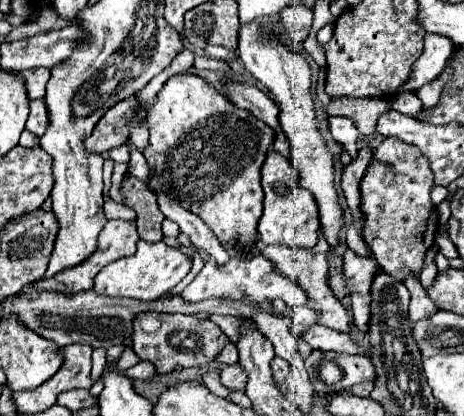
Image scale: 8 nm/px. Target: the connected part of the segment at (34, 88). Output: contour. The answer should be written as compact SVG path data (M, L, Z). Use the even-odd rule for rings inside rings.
M40 68L40 70L24 70L24 72L16 72L16 76L24 78L30 100L44 98L44 90L46 90L46 82L50 78L50 70L44 70L44 68Z

